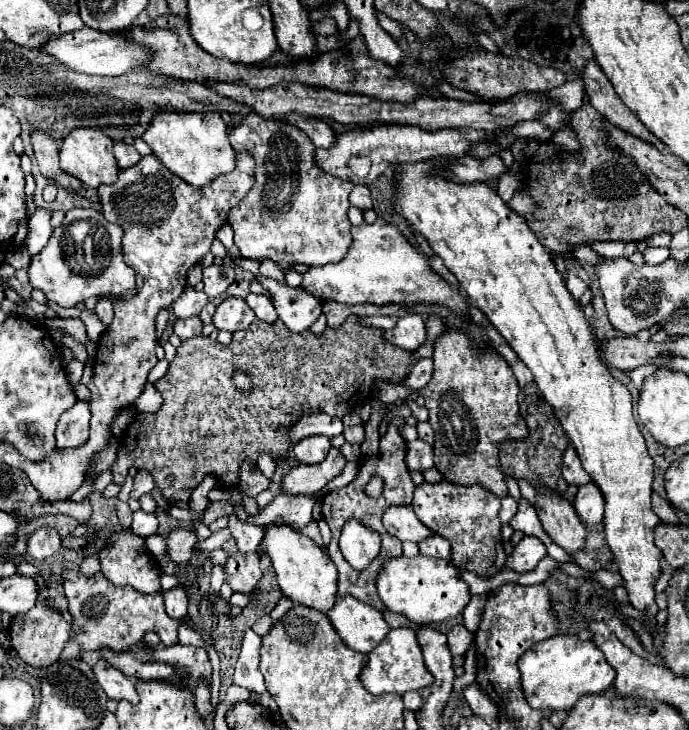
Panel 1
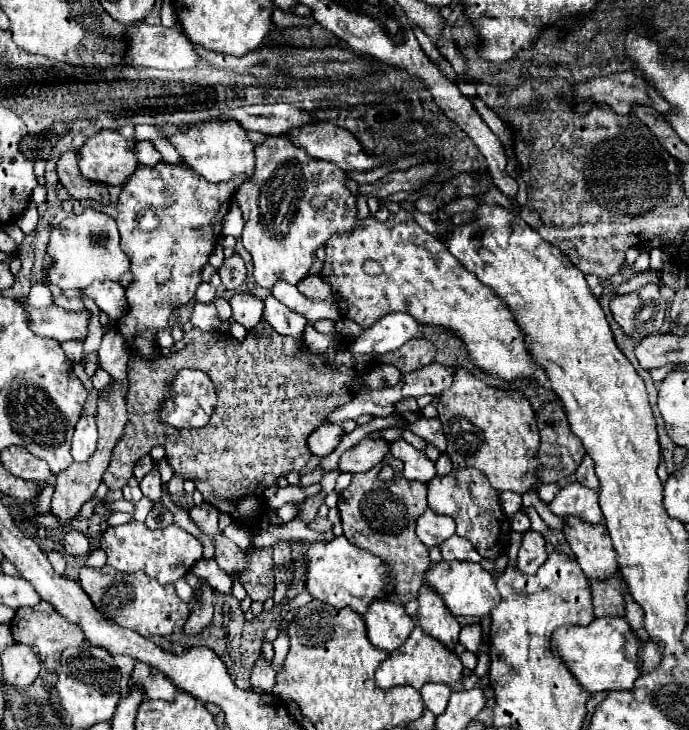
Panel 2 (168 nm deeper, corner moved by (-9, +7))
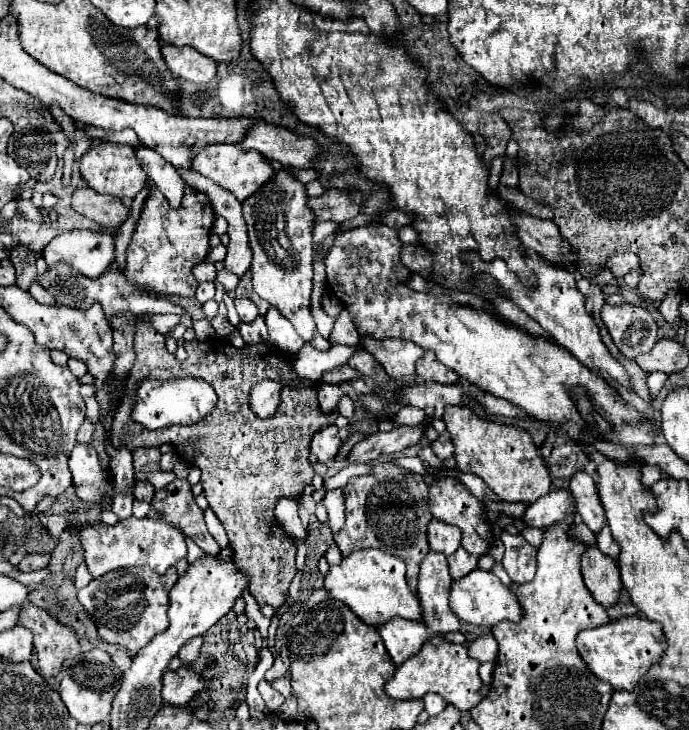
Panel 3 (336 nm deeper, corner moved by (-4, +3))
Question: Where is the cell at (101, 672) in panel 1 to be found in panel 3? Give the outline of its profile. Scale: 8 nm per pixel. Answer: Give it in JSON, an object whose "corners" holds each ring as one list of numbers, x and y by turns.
{"corners":[[181,668,177,672,169,670,163,674,163,700,173,706,185,706,205,690,209,690,209,682,205,682,193,668]]}

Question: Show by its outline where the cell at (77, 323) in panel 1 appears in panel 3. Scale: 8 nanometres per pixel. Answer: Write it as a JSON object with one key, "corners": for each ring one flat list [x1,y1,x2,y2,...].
{"corners":[[31,284,27,292,29,292,39,304,55,304,55,298,53,298,45,288,41,288,39,284]]}

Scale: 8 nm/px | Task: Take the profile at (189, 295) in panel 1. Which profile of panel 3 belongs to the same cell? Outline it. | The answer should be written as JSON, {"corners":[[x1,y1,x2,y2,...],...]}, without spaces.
{"corners":[[203,282,203,284,199,284,195,296,197,296,197,300,199,300,201,304,205,304,207,300,211,300,211,298,215,296,215,284,213,284,213,282]]}

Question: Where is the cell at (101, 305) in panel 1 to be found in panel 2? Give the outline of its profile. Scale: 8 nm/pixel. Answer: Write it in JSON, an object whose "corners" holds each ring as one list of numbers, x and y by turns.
{"corners":[[94,282,92,286,88,286,88,290,82,290,82,294,94,298,96,306,114,322,120,320,128,310,124,288,118,282]]}

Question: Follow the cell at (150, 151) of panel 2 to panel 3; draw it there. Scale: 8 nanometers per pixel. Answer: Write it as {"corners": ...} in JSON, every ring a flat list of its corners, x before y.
{"corners":[[145,146,137,148,137,158,147,172,147,176,155,182,159,192,167,198,171,208,179,208,183,194,185,194,185,180,179,176,177,168,171,166,165,158,155,154,155,150,147,150]]}

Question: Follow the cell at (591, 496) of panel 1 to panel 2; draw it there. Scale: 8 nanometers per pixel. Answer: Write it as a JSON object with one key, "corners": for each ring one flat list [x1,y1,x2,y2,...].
{"corners":[[572,482,564,486,556,498,550,502,550,510,558,516,560,514,572,514,584,522,598,524,602,520,602,510,598,504,598,492,592,488,582,486,580,482]]}

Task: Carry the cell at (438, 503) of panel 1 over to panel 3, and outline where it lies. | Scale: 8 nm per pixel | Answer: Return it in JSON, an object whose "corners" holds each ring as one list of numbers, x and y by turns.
{"corners":[[441,476,433,482,433,486,429,488,429,510,431,514,445,522,445,524,453,524,457,528,461,528,463,532,463,548,469,552,469,554,475,554,475,556,483,556,489,552,489,548,493,546,495,538,485,522,485,516,483,516,483,504,469,492,469,488,461,482,461,480,455,480,455,478,449,478,449,476]]}

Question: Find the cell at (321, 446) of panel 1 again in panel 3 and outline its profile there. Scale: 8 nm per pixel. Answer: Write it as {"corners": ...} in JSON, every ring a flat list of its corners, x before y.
{"corners":[[329,424,325,428,321,428,313,440,311,440,311,452,315,454,315,458,319,462,329,462,335,458,335,454,339,452,339,446,341,446,341,440,339,440,339,434,337,434,337,426,335,424]]}

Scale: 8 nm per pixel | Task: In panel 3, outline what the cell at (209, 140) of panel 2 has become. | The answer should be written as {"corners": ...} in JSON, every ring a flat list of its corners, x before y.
{"corners":[[213,144,213,146,205,146,197,156,195,156,195,170,203,176,207,176,209,180,213,180,215,184,219,184,221,188,229,190,239,202,245,202,245,198,249,198,251,194,255,194,263,184,275,180,275,168,271,166,271,162,267,158,263,158,263,154,259,152,243,152,239,150,237,144]]}

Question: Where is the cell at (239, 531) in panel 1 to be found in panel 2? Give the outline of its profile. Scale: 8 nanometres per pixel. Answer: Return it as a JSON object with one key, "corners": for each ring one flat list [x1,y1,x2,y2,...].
{"corners":[[295,503,285,504,284,506,275,511,278,519,283,523,287,523,290,520,293,520,296,516,296,512,297,508]]}

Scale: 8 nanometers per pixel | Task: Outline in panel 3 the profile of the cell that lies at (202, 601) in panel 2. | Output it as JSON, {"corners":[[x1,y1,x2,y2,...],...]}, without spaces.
{"corners":[[193,638,187,646,183,646,183,650,179,652,179,660,185,664,185,666,191,666,197,658,199,658,199,648,203,644,203,638]]}

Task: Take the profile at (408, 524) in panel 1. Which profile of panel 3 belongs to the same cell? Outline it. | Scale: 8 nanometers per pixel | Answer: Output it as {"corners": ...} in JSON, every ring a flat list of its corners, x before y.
{"corners":[[433,518,429,524,429,546,435,552,451,556,461,546,461,530]]}

